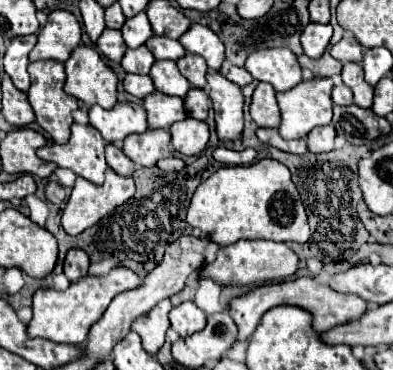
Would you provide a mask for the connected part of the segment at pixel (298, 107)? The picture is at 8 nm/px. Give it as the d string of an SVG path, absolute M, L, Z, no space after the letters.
M313 77L285 93L277 93L281 109L279 133L283 139L303 139L313 127L331 123L333 81Z

